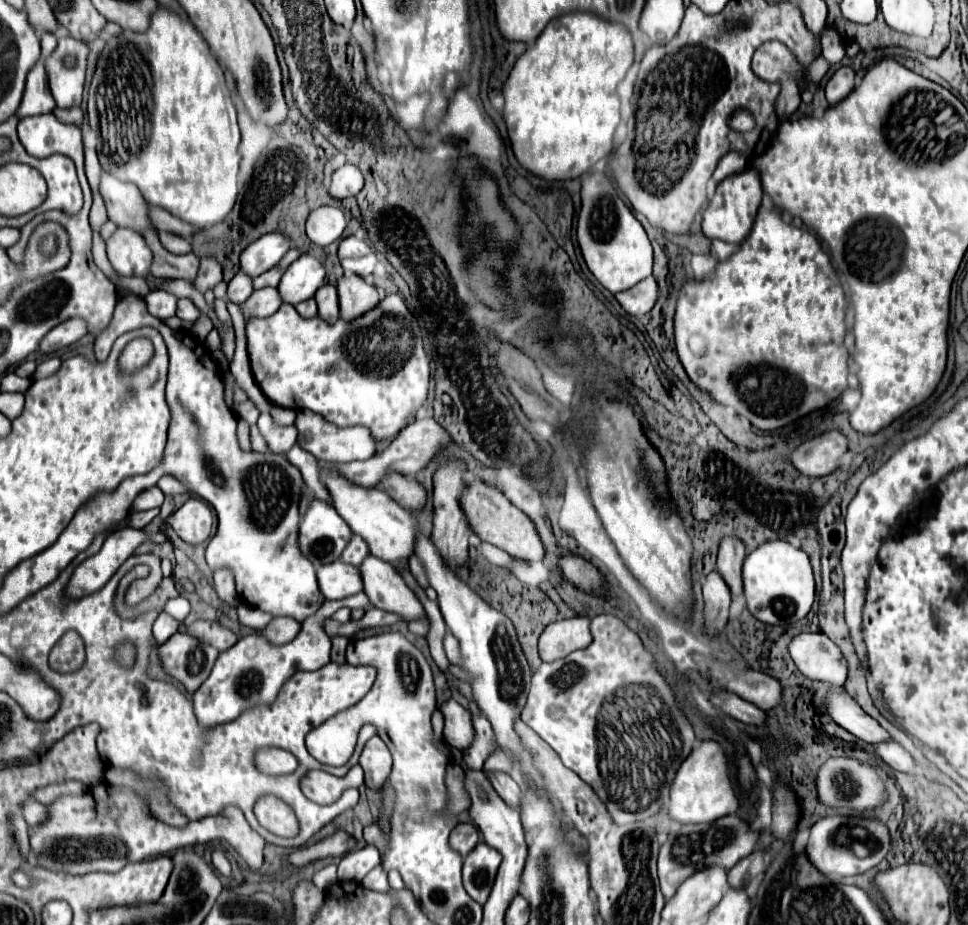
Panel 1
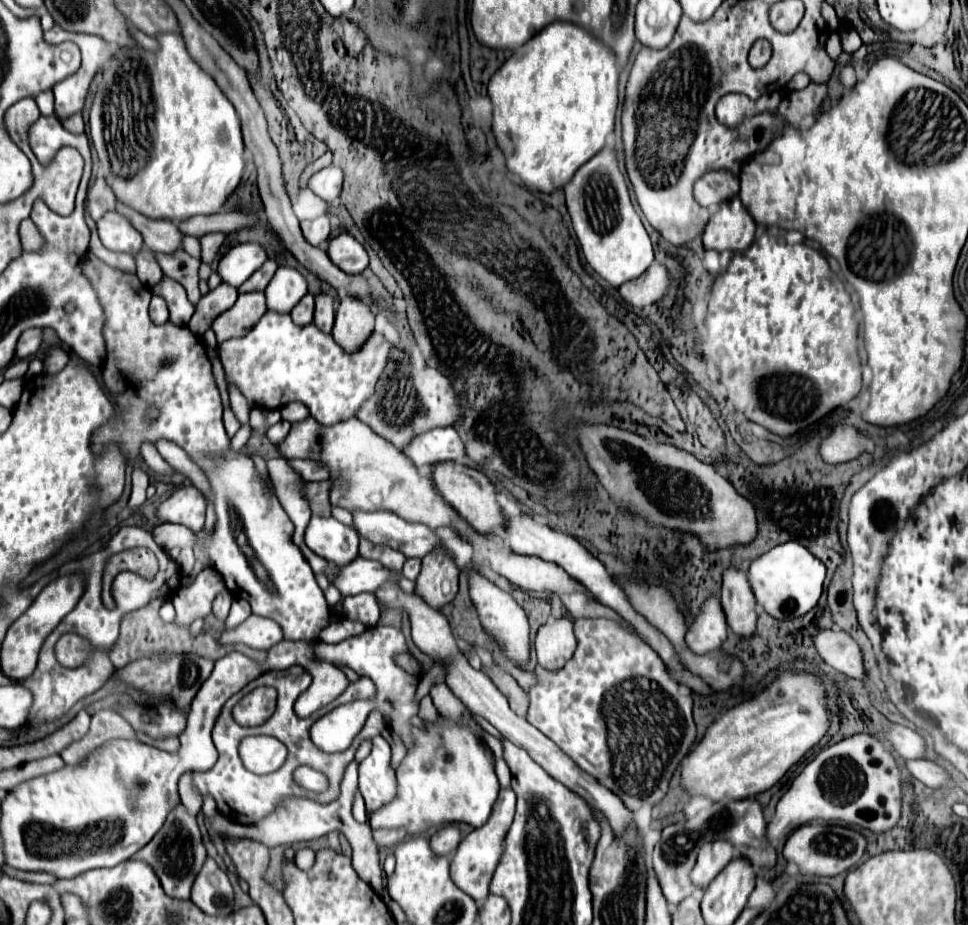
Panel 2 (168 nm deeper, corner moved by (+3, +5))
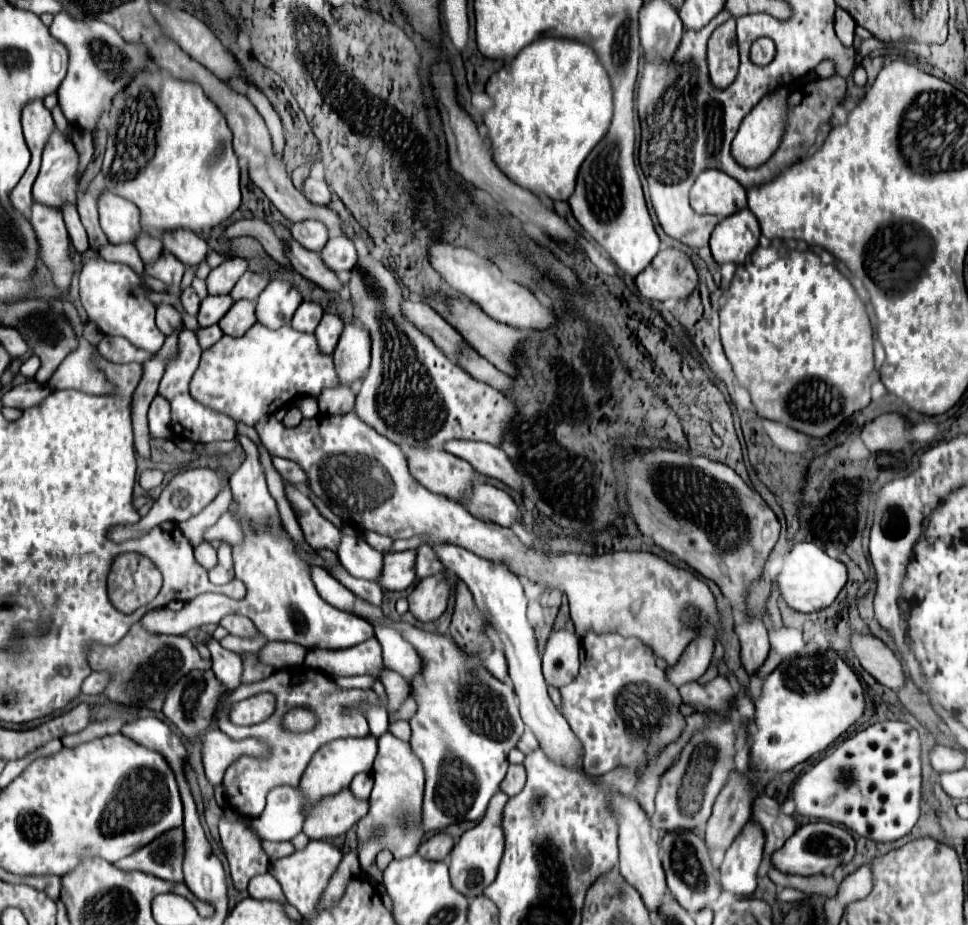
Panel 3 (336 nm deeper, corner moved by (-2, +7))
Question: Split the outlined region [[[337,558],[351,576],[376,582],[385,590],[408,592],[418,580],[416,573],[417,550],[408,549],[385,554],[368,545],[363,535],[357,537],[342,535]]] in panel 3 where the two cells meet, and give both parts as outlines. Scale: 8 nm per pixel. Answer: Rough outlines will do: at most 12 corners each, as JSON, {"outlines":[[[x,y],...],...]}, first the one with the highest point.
{"outlines":[[[342,535],[338,561],[351,576],[376,583],[384,555],[363,535]],[[417,550],[384,555],[377,583],[408,592],[416,583]]]}

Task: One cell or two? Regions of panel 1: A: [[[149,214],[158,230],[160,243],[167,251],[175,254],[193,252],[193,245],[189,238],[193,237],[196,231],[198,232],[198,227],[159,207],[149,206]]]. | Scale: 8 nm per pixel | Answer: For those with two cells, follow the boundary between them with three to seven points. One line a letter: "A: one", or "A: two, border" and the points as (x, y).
A: two, border (158, 231), (165, 230), (188, 238)

